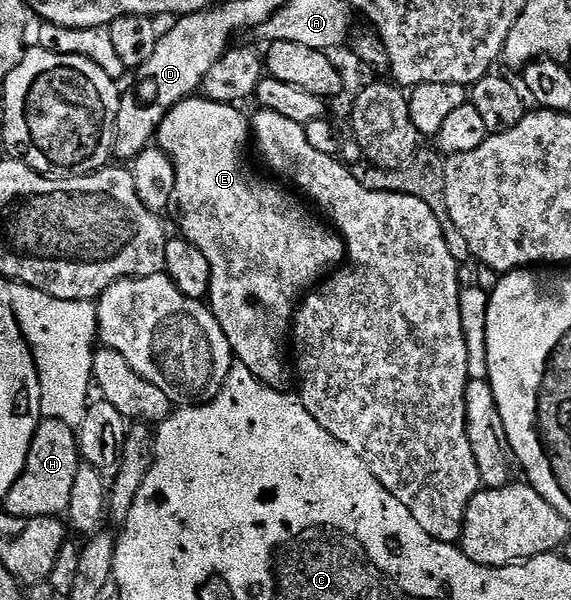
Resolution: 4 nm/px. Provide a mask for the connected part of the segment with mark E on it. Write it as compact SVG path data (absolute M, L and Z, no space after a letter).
M188 98L183 100L180 104L174 104L174 106L167 111L167 117L160 122L159 131L157 133L157 144L175 166L173 200L176 205L179 203L179 212L183 215L184 226L187 228L203 228L201 251L211 267L211 291L209 293L209 307L211 312L217 318L217 322L229 342L232 353L237 357L238 363L245 365L262 384L267 384L270 388L282 389L284 387L282 348L283 343L285 343L286 340L288 343L289 340L289 321L294 317L297 311L297 305L300 303L304 293L320 278L326 277L328 273L344 259L345 248L342 236L335 231L334 227L324 223L322 219L319 219L320 221L314 220L314 218L311 217L312 209L308 207L298 195L295 195L296 197L286 196L273 181L262 180L261 177L254 176L254 174L251 173L251 168L247 165L246 158L243 157L243 143L245 143L246 140L248 143L249 140L249 120L246 115L243 117L242 114L238 112L239 110L236 105L219 104L216 100L206 98Z

